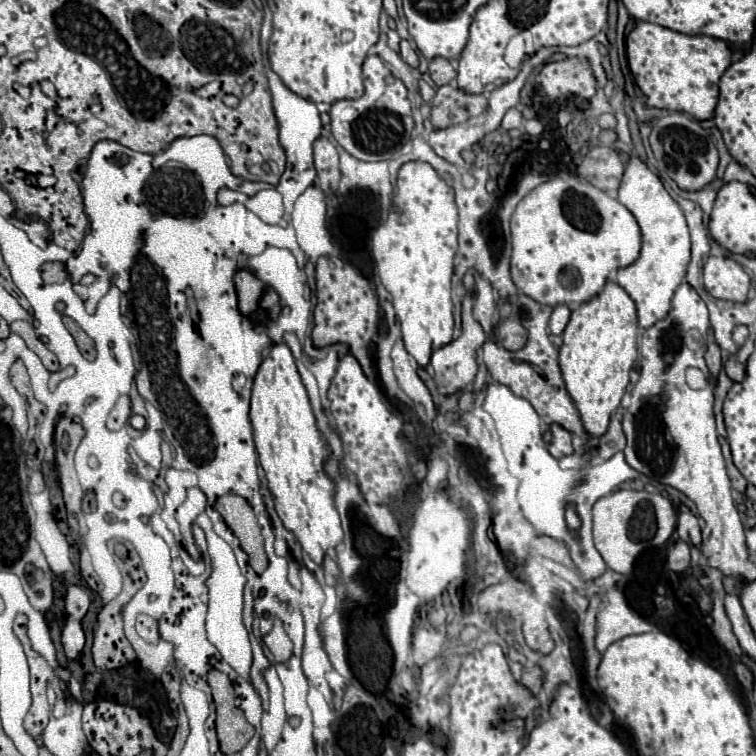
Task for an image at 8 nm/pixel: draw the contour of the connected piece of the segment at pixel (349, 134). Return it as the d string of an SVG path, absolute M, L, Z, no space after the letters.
M367 55L363 63L365 93L359 99L341 99L331 103L331 133L335 141L361 161L385 161L409 141L413 131L413 111L405 85L391 75L379 55Z

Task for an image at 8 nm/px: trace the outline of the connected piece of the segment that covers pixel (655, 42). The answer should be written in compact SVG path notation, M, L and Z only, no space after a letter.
M635 21L625 47L631 75L645 95L645 107L681 111L695 121L713 119L719 99L719 79L733 57L727 41L709 35L683 35L649 21Z

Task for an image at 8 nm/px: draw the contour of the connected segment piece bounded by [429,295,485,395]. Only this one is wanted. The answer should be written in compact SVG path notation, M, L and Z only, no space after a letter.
M465 295L465 299L463 299L461 335L457 339L453 339L451 343L435 349L435 353L431 353L429 363L435 369L435 383L441 385L447 391L447 395L455 395L455 393L465 391L473 383L473 379L477 375L477 351L485 343L485 333L483 333L483 327L473 319L471 305L473 305L473 295Z

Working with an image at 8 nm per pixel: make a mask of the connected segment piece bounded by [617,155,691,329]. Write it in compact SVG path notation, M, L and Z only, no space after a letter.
M637 155L625 161L625 173L623 173L619 189L621 191L617 199L637 219L643 239L641 239L641 253L637 261L617 271L617 283L635 301L639 325L647 329L669 313L673 293L685 279L685 271L687 271L689 255L691 255L691 241L689 241L689 231L687 231L687 223L685 223L681 207L667 193L661 179Z

